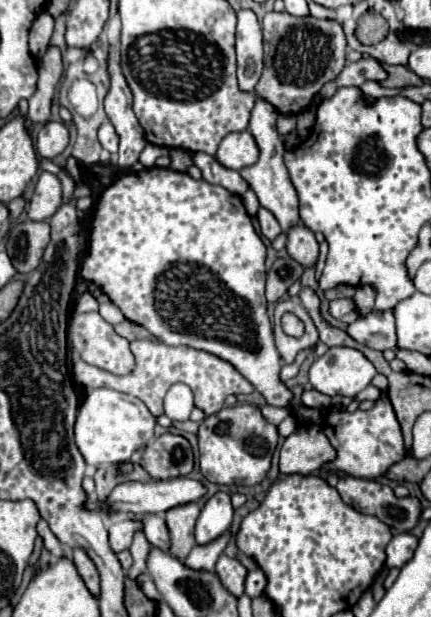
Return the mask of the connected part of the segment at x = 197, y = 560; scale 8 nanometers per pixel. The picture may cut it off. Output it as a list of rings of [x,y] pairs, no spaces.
[[[223,534],[221,538],[205,544],[205,546],[195,546],[189,556],[185,558],[185,566],[191,568],[191,570],[205,570],[205,572],[211,572],[215,568],[215,562],[217,558],[223,554],[225,546],[229,542],[229,534]]]

